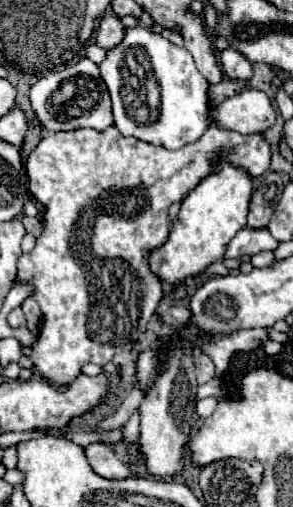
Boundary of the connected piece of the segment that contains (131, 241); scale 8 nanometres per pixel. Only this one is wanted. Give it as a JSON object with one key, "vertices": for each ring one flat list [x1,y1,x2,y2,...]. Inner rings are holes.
{"vertices":[[115,125,105,131,77,129,67,133,51,133,33,149,25,167,29,191,39,203,45,205,45,229,37,239,37,247,31,253,21,255,17,269,19,279,35,285,33,299,39,303,43,313,43,325,33,347,31,361,45,379,59,385,69,385,81,375,83,363,105,365,115,353,133,349,163,297,161,281,149,269,149,255,169,237,167,211,173,203,185,199,185,195,213,171,209,159,213,157,213,151,219,151,221,147,231,149,229,161,247,169,251,177,259,177,269,169,271,145,263,135,241,135,235,131,217,129,215,125,211,125,199,141,193,141,177,151,155,147,135,137,123,137],[85,239,97,259,85,259],[83,263,91,263,91,293]]}

